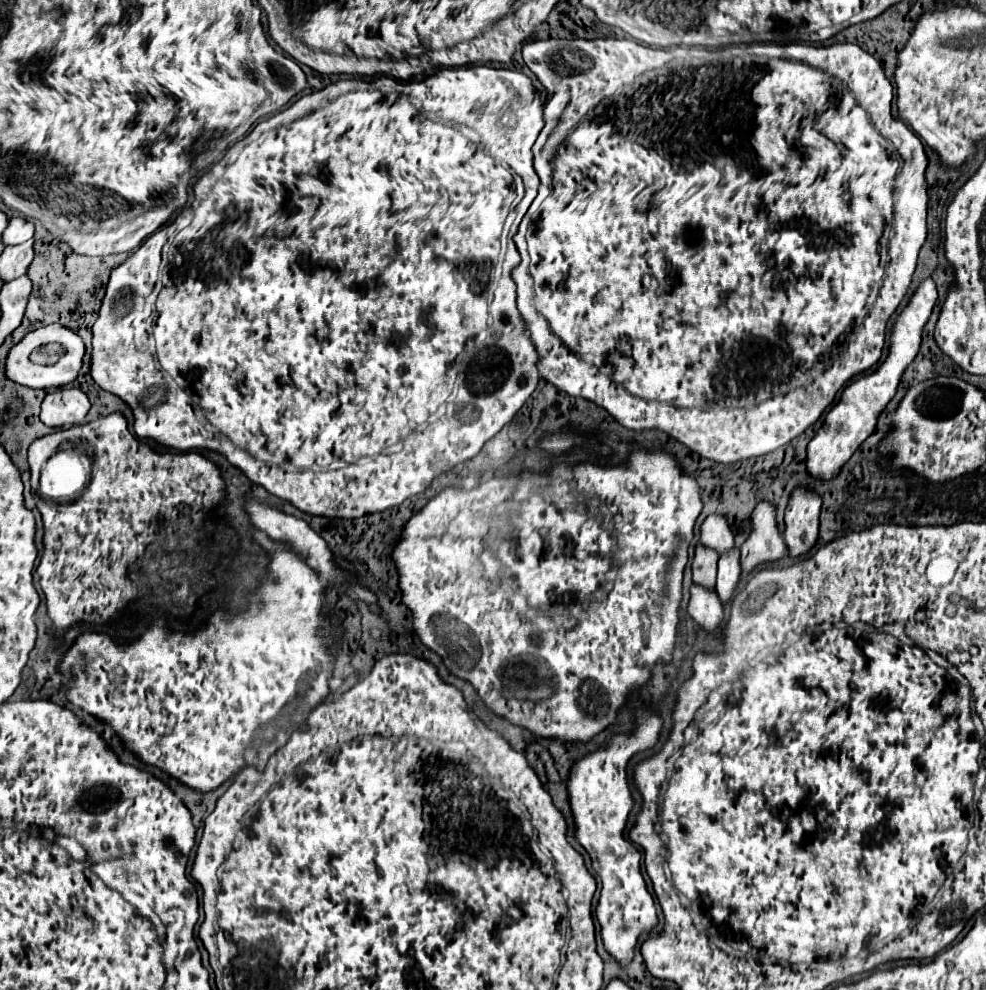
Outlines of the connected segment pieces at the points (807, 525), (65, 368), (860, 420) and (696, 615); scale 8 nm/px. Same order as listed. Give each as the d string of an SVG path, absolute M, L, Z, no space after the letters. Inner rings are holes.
M799 489L791 495L789 507L785 511L785 545L791 557L801 557L817 543L819 537L819 509L821 499L807 491Z
M53 323L53 325L45 325L45 327L39 327L31 333L27 333L17 345L11 347L7 359L5 359L5 377L17 385L25 385L25 387L31 387L31 389L51 389L51 387L65 387L65 385L71 385L81 369L81 361L83 361L83 353L85 353L85 345L81 341L81 337L77 333L73 333L69 327L63 327L59 323ZM47 343L59 343L65 347L65 355L61 355L61 359L55 363L55 365L35 365L29 361L29 355L31 351L39 349L41 345L47 345Z
M925 279L915 295L911 297L909 305L903 309L899 319L895 321L893 335L891 335L891 345L889 345L889 355L881 367L877 367L871 375L865 375L857 381L853 381L843 393L839 403L827 413L821 429L817 435L811 439L807 445L807 473L813 479L819 481L831 481L833 477L839 475L841 467L849 461L849 457L859 449L859 445L875 431L877 417L879 413L887 407L887 403L893 399L897 385L901 381L903 371L909 367L909 363L915 359L919 345L921 345L921 331L931 315L931 309L937 301L937 289L933 279Z
M691 587L691 601L689 601L689 615L695 623L707 631L717 633L723 621L723 605L715 591L705 591L705 587Z

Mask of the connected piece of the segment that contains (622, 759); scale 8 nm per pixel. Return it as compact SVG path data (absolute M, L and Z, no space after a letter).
M637 711L637 729L631 735L615 735L607 741L607 747L577 761L567 781L571 809L575 817L575 837L587 849L593 859L593 871L601 877L603 889L597 903L597 921L601 925L601 939L611 957L621 967L627 967L635 957L637 941L643 933L649 933L657 925L657 909L651 893L647 891L641 875L641 853L635 845L623 837L623 829L633 809L631 787L627 779L627 763L633 755L655 747L663 729L659 717L651 717L647 711Z

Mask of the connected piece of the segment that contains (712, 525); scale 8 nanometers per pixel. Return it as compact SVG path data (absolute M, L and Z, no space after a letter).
M711 515L705 519L705 523L701 525L701 539L699 541L705 547L717 551L719 555L723 555L735 547L733 533L729 531L729 525L725 523L725 519L721 519L721 515Z

